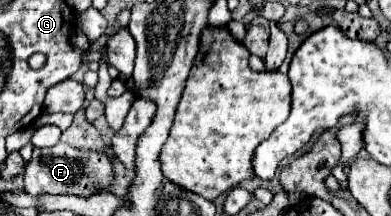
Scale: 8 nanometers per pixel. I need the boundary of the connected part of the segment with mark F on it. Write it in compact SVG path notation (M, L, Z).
M62 141L54 147L34 147L32 159L24 167L24 191L28 191L30 195L58 193L58 195L90 197L100 189L108 187L110 181L112 181L112 165L106 155L96 151L80 151Z

